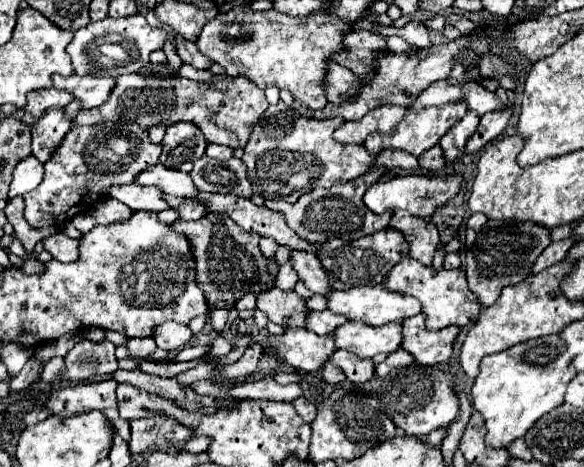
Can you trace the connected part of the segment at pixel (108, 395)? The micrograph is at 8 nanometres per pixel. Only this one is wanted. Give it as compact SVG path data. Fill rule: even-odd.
M101 381L101 383L83 383L83 385L69 385L59 391L53 391L49 397L39 395L35 407L49 407L53 415L59 417L73 417L85 411L99 409L109 417L115 431L129 441L129 421L119 417L117 411L117 395L115 395L117 381Z

